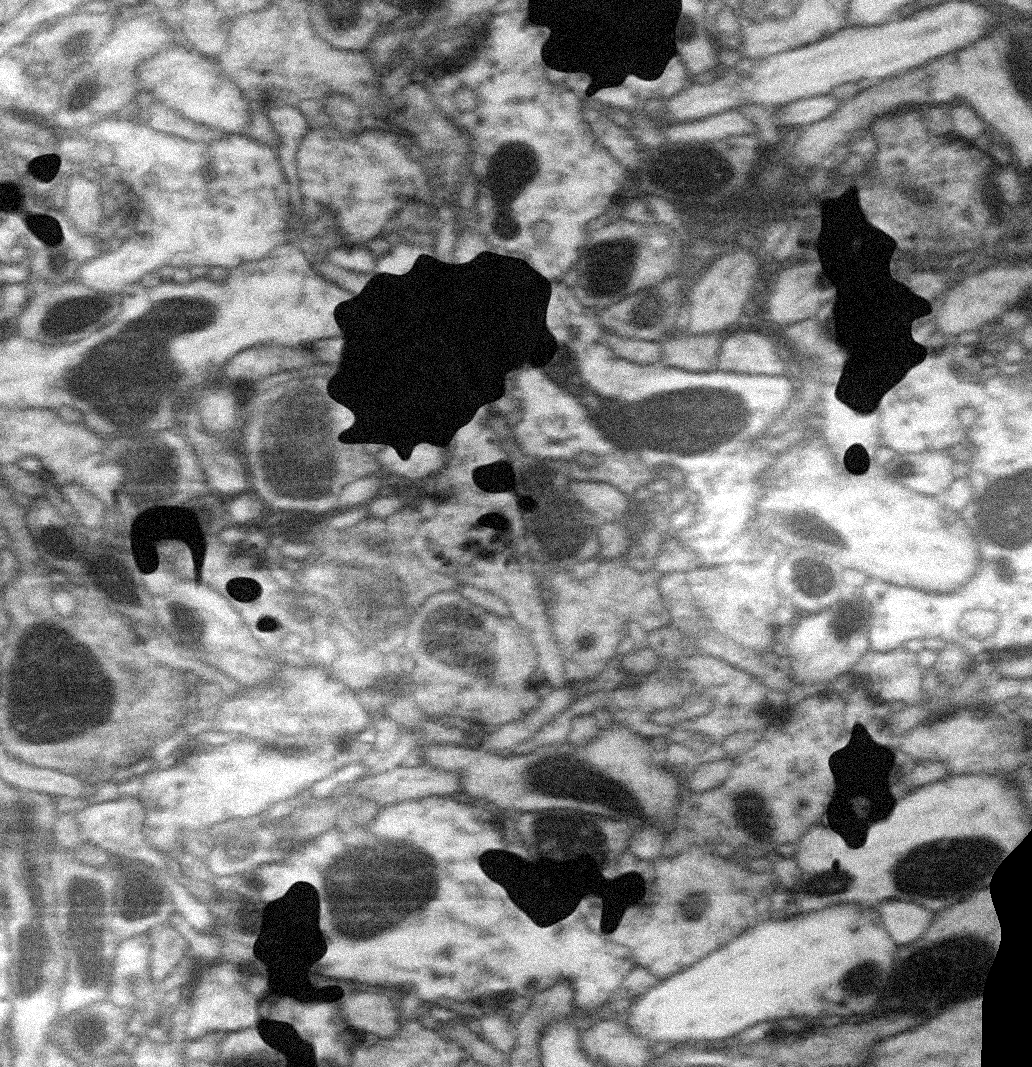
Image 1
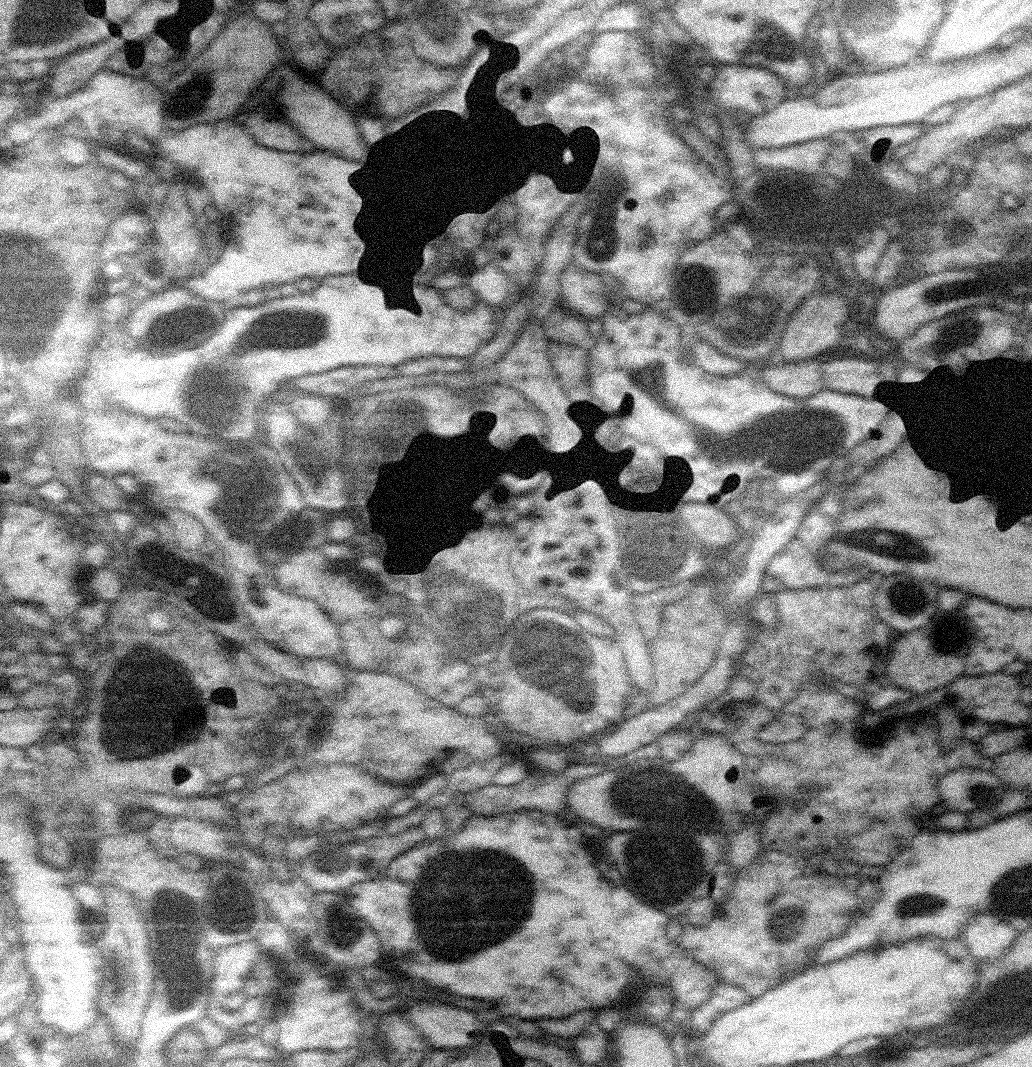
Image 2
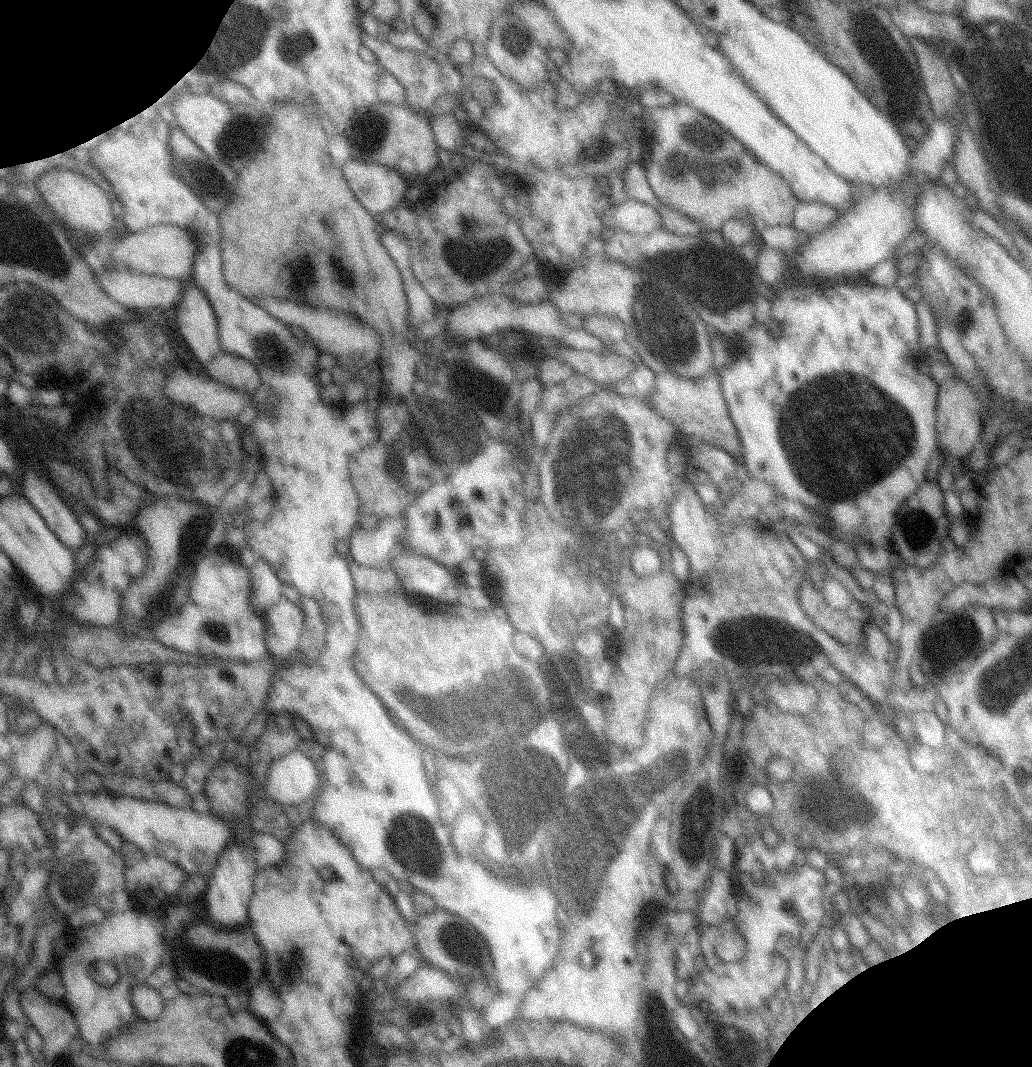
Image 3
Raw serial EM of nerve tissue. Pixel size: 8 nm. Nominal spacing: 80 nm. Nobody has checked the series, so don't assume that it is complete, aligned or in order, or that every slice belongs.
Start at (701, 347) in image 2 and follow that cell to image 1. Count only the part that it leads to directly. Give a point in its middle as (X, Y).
(638, 351)

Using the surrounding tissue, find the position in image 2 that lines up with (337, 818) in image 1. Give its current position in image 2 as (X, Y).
(429, 835)

